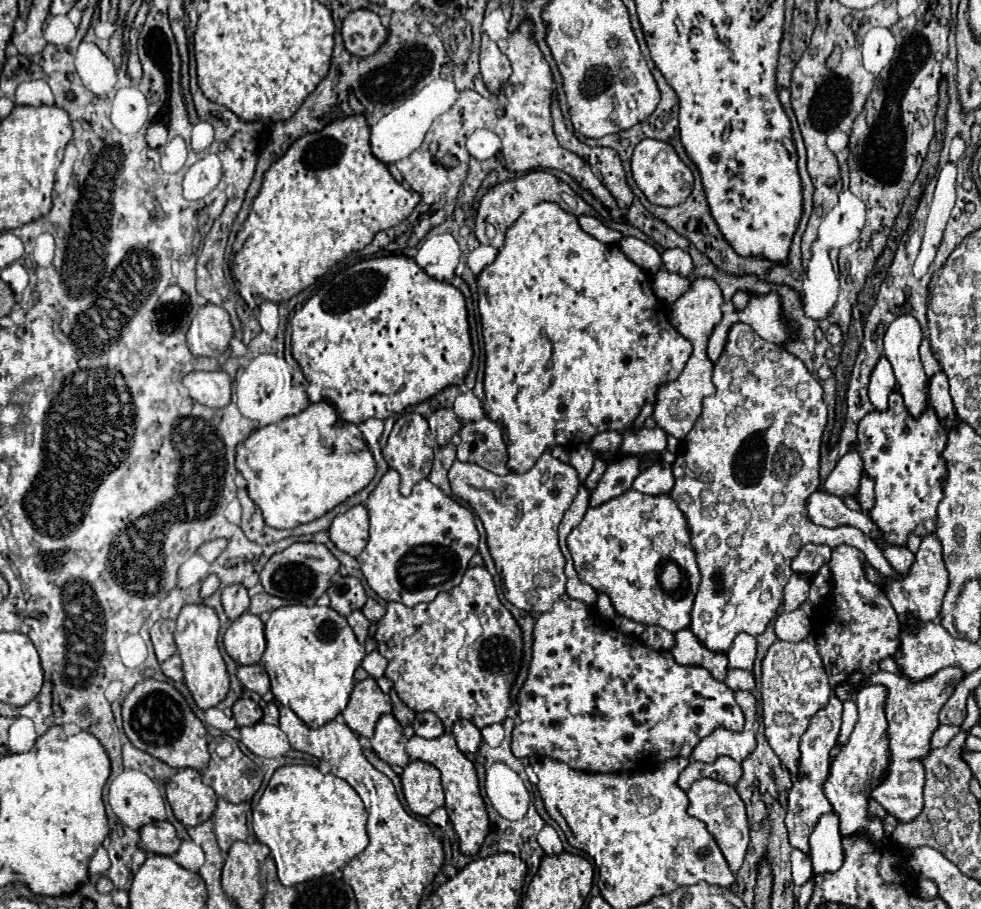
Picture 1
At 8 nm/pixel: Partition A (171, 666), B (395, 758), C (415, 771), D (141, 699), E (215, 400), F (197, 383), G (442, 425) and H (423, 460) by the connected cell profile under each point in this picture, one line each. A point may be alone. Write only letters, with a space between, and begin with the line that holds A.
A
B
C
D
E F
G
H

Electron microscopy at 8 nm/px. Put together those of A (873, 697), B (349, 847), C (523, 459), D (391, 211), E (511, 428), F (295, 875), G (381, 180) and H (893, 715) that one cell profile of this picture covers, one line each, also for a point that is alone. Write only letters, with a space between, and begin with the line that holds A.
A
B F
C E
D G
H

